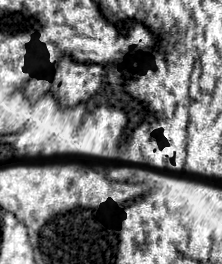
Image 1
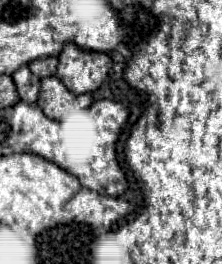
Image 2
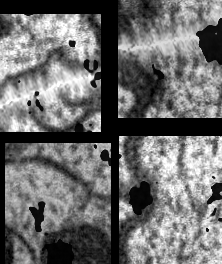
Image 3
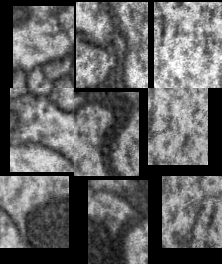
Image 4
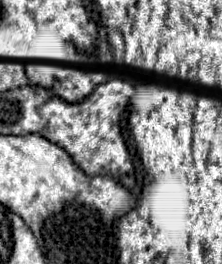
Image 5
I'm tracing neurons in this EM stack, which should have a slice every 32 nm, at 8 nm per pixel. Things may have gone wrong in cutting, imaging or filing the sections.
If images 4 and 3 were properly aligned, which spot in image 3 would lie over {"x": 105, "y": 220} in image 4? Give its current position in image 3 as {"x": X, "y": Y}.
{"x": 101, "y": 225}

